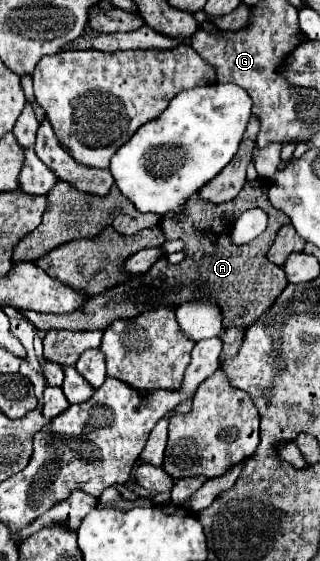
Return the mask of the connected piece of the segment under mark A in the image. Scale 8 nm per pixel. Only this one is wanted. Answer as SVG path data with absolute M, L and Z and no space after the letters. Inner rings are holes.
M253 179L247 181L241 193L227 203L211 203L201 199L197 193L193 193L185 209L177 215L167 215L161 223L161 229L167 239L181 239L185 243L183 253L187 255L183 263L171 265L163 259L159 259L147 273L135 275L125 283L119 283L115 287L105 289L99 295L87 297L87 301L73 313L63 315L43 315L35 311L23 311L23 315L39 329L73 329L73 331L87 331L87 329L107 329L115 319L133 319L147 311L155 311L159 307L179 307L181 303L193 301L193 299L213 299L221 313L223 313L223 329L249 329L281 295L281 291L287 287L287 277L283 267L271 263L267 259L267 251L275 241L275 235L281 225L289 223L289 217L285 217L283 211L275 209L269 203L269 179ZM261 207L269 215L267 229L251 243L247 245L235 245L231 241L231 231L235 219L251 209Z

